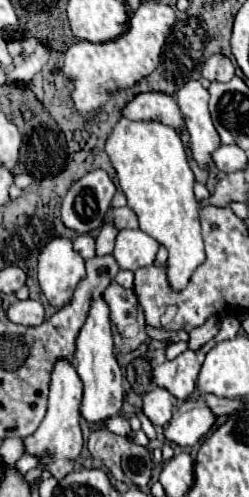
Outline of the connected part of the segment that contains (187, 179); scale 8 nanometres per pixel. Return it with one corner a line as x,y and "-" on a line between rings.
119,118
105,142
105,154
117,172
129,206
139,216
139,228
169,250
167,276
171,288
183,290
195,268
205,260
205,248
199,226
199,202
193,194
195,178
177,130
155,120

